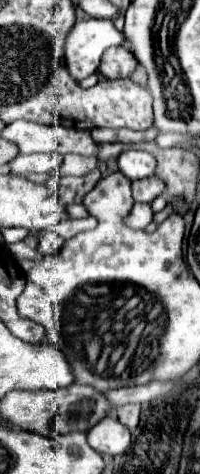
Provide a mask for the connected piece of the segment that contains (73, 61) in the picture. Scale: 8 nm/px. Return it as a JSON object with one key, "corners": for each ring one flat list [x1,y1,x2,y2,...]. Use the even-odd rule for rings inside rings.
{"corners":[[89,18,89,20,79,20,73,30,67,34,65,40,65,58,69,58,67,68,71,72,71,76,79,82,83,78,87,78,89,74,95,74,99,70,99,62,105,54,105,50,113,48,113,46,121,46,125,42,123,32,119,32,113,26,113,20,99,20,99,18]]}

